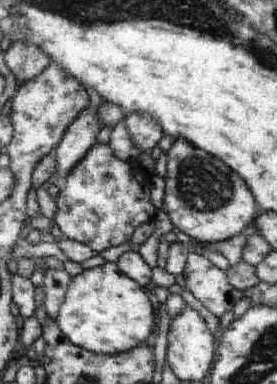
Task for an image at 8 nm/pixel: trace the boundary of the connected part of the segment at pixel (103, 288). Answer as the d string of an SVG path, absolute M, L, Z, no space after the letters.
M105 262L93 269L82 270L72 277L65 303L56 319L69 341L101 355L129 353L141 345L153 329L153 305L147 293L123 273L117 262Z

